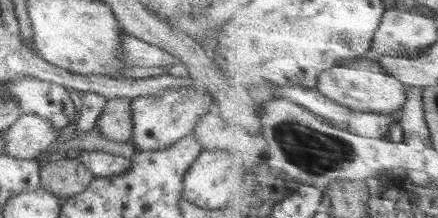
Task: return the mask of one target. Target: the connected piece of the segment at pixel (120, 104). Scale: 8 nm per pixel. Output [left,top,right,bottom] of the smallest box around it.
[96,99,133,143]

